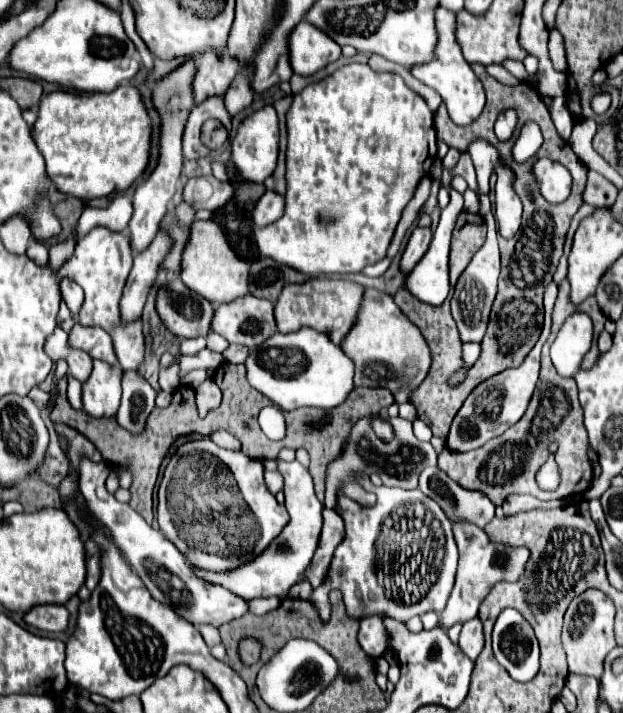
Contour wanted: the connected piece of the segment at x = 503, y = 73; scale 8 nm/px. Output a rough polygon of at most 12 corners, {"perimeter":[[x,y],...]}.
{"perimeter":[[486,66],[486,72],[500,84],[516,86],[514,78],[504,66]]}

